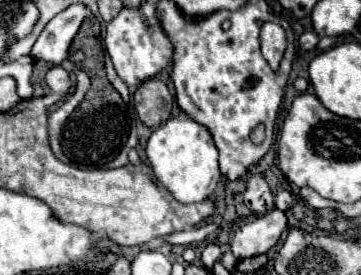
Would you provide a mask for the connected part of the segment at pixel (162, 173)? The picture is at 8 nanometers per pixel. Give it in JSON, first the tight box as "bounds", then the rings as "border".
{"bounds":[147,117,221,203],"border":[[[173,117],[159,125],[147,141],[147,157],[159,183],[163,183],[179,203],[201,203],[209,199],[221,179],[217,147],[213,145],[209,131],[189,117]]]}

